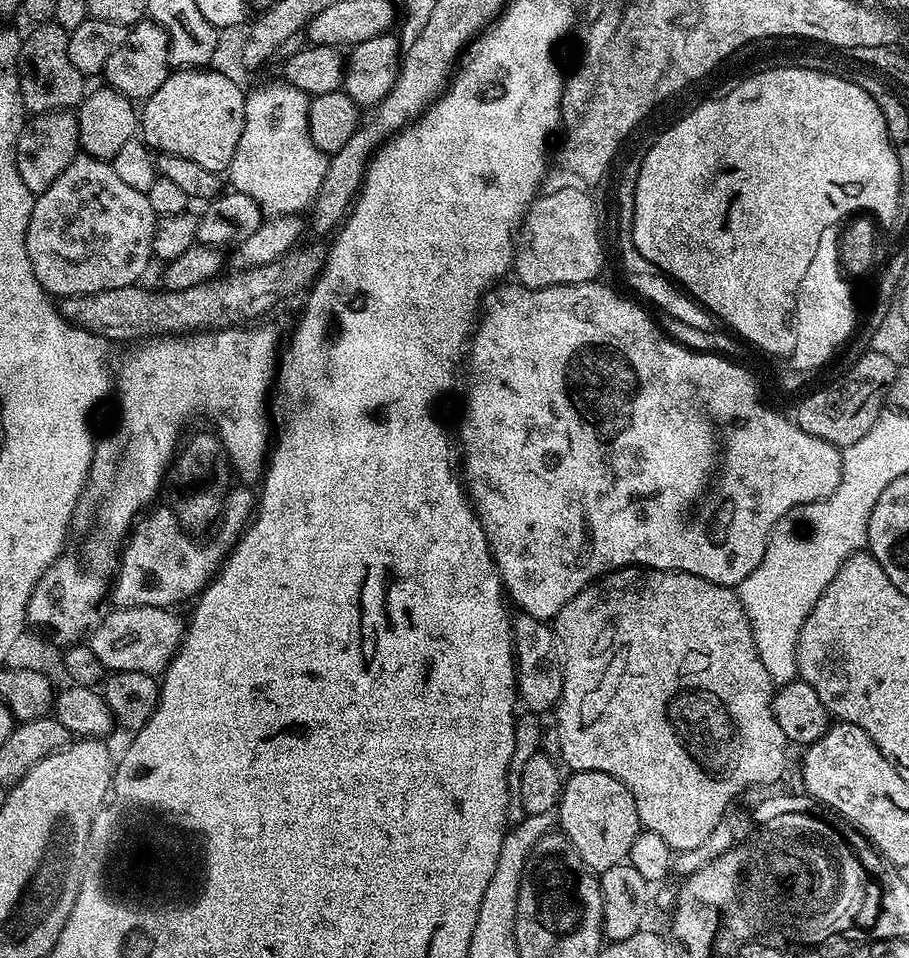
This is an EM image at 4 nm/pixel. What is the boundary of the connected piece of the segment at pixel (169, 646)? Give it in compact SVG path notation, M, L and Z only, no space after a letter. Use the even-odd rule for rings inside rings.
M154 606L116 608L100 625L97 623L91 629L86 643L105 670L138 670L142 674L156 676L163 673L169 662L176 657L180 641L184 638L185 621L179 620L174 613L167 608Z

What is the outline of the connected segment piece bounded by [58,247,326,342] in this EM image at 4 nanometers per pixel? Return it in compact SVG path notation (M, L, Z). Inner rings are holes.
M323 247L304 248L301 252L293 250L277 263L247 268L241 272L232 270L229 276L224 274L207 280L205 284L190 286L190 290L151 292L148 288L131 284L89 296L70 296L61 299L58 307L69 322L85 328L94 336L103 336L109 342L136 342L141 338L165 334L191 334L201 330L219 330L225 326L240 326L255 321L252 320L255 316L270 311L272 304L279 300L311 289L324 266L325 255Z

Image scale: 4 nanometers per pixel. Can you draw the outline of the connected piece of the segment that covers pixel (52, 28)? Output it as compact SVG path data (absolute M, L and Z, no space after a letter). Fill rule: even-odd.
M49 22L37 24L29 36L23 37L20 46L20 89L24 111L28 114L72 110L86 95L86 78L70 62L68 53L68 32L61 24Z

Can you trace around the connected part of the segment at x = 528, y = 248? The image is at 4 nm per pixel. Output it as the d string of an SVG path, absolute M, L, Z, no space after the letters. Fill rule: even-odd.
M579 187L576 188L560 188L557 192L545 191L543 194L537 195L528 207L528 213L523 218L523 221L517 231L514 241L514 276L519 283L526 288L549 288L550 286L562 286L563 284L586 284L597 279L596 276L604 268L604 244L600 241L600 224L596 221L596 208L592 205L592 200Z

